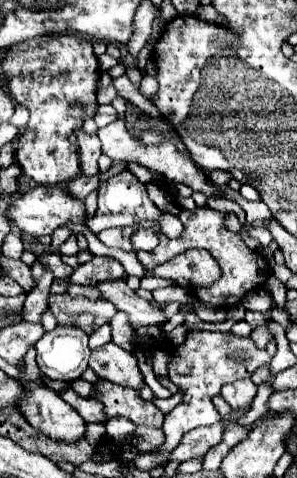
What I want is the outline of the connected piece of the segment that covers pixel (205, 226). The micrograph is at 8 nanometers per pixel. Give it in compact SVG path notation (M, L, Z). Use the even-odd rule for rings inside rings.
M149 182L149 184L147 184L147 192L149 192L149 198L151 198L159 208L175 214L175 216L183 222L183 226L185 226L183 236L177 238L177 240L171 240L171 238L163 238L163 234L157 232L157 238L159 238L157 248L151 250L151 252L143 252L143 250L135 250L133 244L131 244L131 236L133 236L141 226L121 226L121 228L109 228L109 230L99 232L97 238L99 238L103 244L113 246L113 248L121 248L121 250L125 250L125 252L133 250L133 252L137 254L139 262L141 262L145 268L155 268L155 266L171 260L173 256L177 256L177 254L181 254L181 252L185 252L185 250L189 250L189 248L205 248L205 250L211 252L211 256L221 264L223 274L221 274L221 280L215 282L213 286L197 286L197 288L194 288L194 293L198 300L209 304L209 306L215 306L215 308L217 308L217 306L221 306L221 308L231 308L231 306L227 306L227 304L239 304L249 290L255 290L255 288L259 288L259 286L265 284L265 280L269 278L269 274L267 274L267 272L269 272L267 260L265 260L259 252L249 250L239 234L227 230L227 226L225 226L227 212L211 210L211 208L207 208L207 206L197 208L195 212L187 212L187 210L179 208L175 202L163 204L165 190L163 190L163 186L159 186L159 184L155 184L155 182Z

